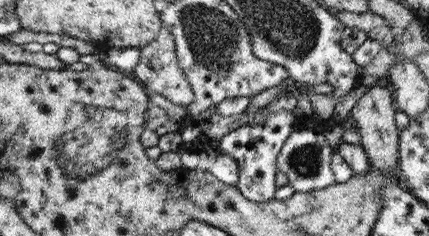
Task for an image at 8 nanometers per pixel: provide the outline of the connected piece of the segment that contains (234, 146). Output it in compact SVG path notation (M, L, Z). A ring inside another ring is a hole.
M276 112L270 114L264 123L249 123L244 127L239 127L225 135L217 144L221 153L227 153L238 163L238 181L235 186L240 193L250 201L264 203L275 197L277 157L288 139L288 136L297 129L296 118L286 112Z

